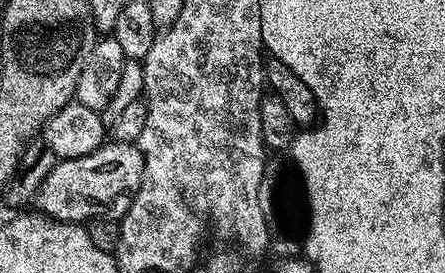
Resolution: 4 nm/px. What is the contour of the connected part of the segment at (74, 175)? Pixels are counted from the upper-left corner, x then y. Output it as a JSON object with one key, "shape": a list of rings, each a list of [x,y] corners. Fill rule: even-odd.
{"shape":[[[108,140],[97,151],[85,155],[81,159],[60,160],[53,167],[45,179],[45,183],[39,188],[37,194],[38,208],[47,216],[58,221],[74,221],[76,223],[86,223],[93,217],[110,217],[121,219],[129,211],[133,203],[135,193],[143,182],[143,152],[138,144],[130,141]]]}

